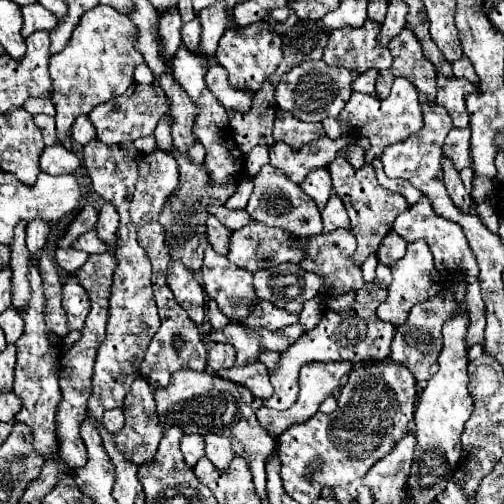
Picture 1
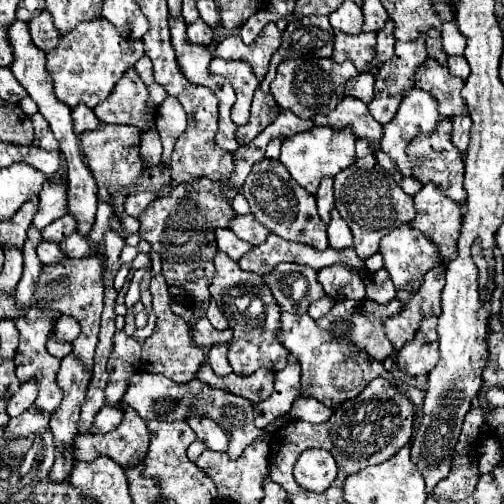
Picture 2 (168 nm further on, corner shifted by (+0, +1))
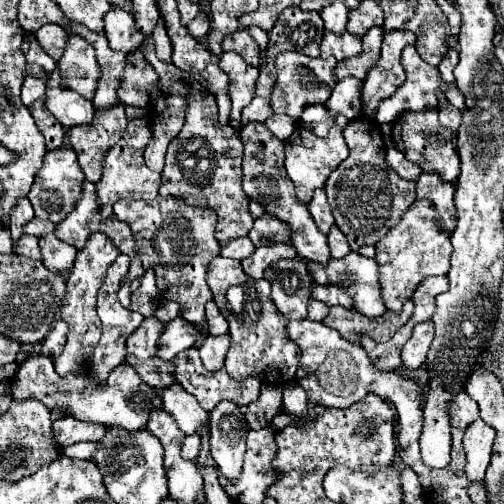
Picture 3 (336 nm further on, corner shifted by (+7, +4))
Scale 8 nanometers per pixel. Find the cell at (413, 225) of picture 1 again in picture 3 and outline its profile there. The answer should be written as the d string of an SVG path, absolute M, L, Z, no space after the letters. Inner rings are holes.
M423 173L417 179L417 199L431 199L435 205L435 211L441 217L441 223L457 221L453 193L455 193L455 185L441 181L437 173Z

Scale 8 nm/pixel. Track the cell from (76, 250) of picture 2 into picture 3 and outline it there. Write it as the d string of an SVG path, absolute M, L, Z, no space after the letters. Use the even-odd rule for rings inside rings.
M53 233L39 237L39 249L43 255L41 257L43 265L49 267L53 273L67 273L77 257L77 249L73 245L59 241Z

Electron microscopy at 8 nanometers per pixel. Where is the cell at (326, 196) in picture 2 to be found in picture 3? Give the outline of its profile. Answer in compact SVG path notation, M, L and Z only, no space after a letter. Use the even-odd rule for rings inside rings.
M317 189L311 203L307 205L309 211L311 211L311 217L315 219L317 227L321 233L329 233L331 225L333 225L333 215L331 215L331 207L327 203L327 197L325 197L325 191L323 189Z

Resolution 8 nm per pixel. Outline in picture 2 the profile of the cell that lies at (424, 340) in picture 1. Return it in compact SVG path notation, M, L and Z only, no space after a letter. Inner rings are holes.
M428 316L420 322L416 336L396 354L398 370L416 376L416 374L428 374L438 364L436 322L438 322L436 316Z

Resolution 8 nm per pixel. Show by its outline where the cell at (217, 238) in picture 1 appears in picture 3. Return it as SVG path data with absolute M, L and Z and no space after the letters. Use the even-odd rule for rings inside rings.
M249 237L233 239L221 249L221 257L229 257L229 259L237 259L237 261L241 261L253 253L255 253L255 245L249 241Z

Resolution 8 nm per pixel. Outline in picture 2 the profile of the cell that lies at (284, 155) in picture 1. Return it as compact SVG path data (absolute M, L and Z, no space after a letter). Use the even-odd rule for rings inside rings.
M314 126L300 136L292 136L282 142L280 162L288 168L290 176L310 194L316 194L318 184L324 176L336 176L340 170L356 162L356 138L352 130L332 130L328 126Z

